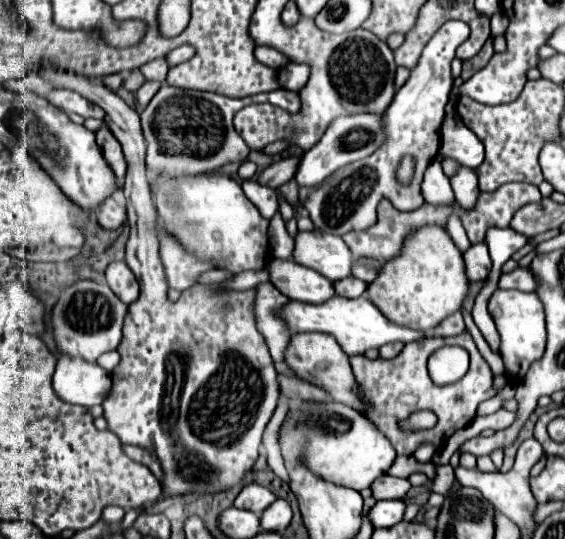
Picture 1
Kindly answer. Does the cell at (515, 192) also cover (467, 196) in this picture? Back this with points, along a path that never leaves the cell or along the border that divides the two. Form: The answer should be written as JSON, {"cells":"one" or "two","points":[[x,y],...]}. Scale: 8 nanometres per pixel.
{"cells":"two","points":[[455,202],[457,204],[460,204],[463,210],[473,211],[473,208],[476,208],[476,203],[479,199],[480,193]]}

